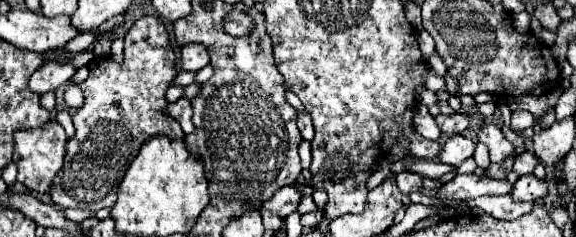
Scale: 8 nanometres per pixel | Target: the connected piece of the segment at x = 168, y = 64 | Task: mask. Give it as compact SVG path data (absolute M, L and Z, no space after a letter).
M141 16L125 34L123 56L121 64L109 60L109 56L97 56L89 62L89 78L77 84L85 94L81 108L69 108L61 88L55 92L57 110L67 110L75 124L75 136L67 140L65 164L49 190L53 204L59 208L83 208L89 212L111 208L117 186L147 140L159 134L175 140L185 138L179 122L167 114L165 92L173 84L177 68L165 24L155 16Z

